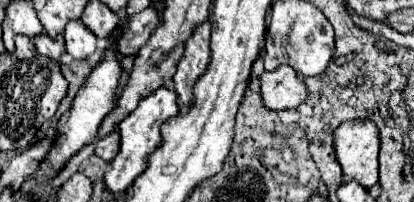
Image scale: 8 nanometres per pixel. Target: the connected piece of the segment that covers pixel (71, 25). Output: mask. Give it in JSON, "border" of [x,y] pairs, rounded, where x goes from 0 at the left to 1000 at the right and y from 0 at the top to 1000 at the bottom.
{"border":[[[169,99],[155,139],[159,248],[179,277],[179,297],[208,297],[232,248],[232,178],[193,109]]]}

